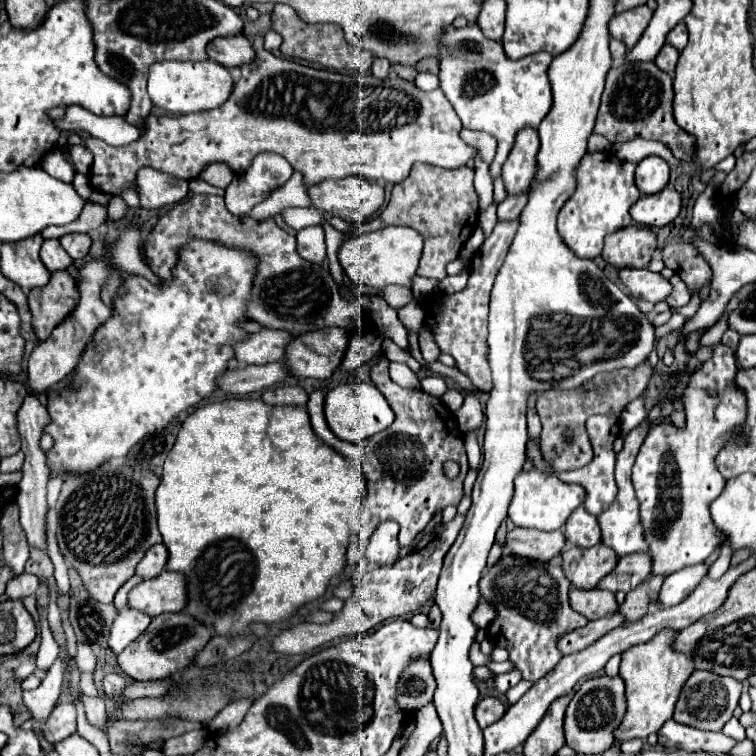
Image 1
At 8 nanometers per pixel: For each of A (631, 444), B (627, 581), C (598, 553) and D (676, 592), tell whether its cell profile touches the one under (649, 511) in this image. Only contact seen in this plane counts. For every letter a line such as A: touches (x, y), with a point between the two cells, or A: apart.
A: touches (635, 492)
B: touches (651, 564)
C: apart
D: touches (682, 569)

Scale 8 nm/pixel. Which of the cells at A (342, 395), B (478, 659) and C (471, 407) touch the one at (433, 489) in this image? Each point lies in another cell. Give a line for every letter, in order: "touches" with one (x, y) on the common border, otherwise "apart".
A: touches (389, 407)
B: apart
C: touches (457, 424)

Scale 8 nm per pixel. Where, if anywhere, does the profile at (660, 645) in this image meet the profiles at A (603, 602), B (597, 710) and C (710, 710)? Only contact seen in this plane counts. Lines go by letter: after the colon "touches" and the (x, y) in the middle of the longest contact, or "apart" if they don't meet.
A: apart
B: touches (624, 708)
C: touches (679, 693)

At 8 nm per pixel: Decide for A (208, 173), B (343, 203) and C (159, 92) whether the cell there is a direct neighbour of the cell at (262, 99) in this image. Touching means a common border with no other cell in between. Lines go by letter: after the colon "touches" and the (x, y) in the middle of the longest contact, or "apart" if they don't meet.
A: touches (218, 162)
B: touches (360, 177)
C: touches (212, 107)

